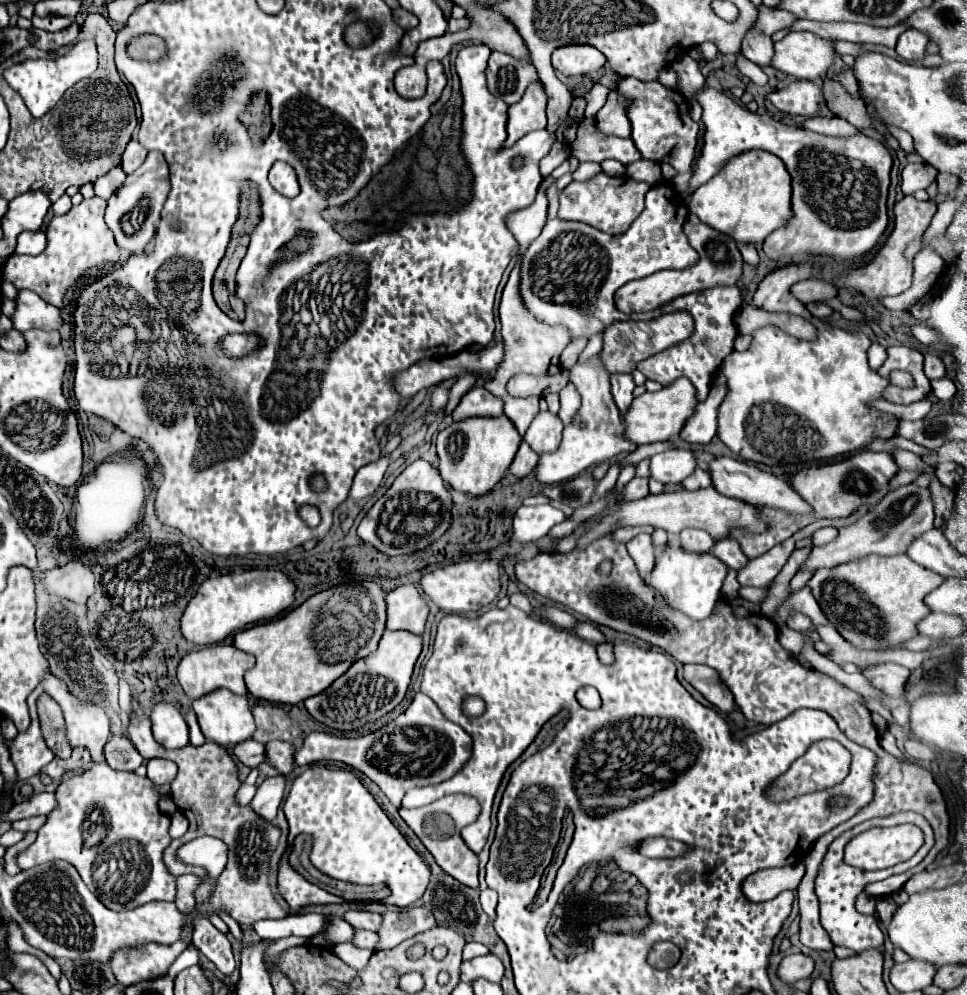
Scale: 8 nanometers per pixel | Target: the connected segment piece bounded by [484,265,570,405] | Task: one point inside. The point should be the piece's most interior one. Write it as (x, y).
(531, 347)

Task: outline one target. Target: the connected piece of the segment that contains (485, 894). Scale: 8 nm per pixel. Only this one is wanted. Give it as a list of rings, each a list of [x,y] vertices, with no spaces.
[[[484,889],[484,891],[480,893],[480,903],[482,903],[482,909],[486,911],[486,915],[488,915],[490,919],[496,919],[496,903],[498,903],[496,891]]]

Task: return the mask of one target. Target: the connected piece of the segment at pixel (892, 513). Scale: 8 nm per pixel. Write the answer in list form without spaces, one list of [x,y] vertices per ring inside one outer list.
[[[916,483],[902,485],[902,489],[890,491],[872,511],[862,515],[856,523],[842,527],[836,541],[824,547],[814,547],[804,567],[816,571],[820,567],[834,567],[840,563],[866,557],[870,553],[876,555],[904,553],[910,541],[914,541],[914,537],[918,537],[920,533],[928,531],[932,525],[934,525],[934,499],[930,487],[918,487]]]

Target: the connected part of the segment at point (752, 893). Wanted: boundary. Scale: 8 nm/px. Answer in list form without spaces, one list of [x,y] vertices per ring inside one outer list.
[[[804,863],[788,865],[788,867],[774,867],[774,869],[762,869],[752,873],[752,877],[746,877],[742,883],[742,891],[752,903],[774,899],[784,889],[796,889],[798,881],[804,877]]]

